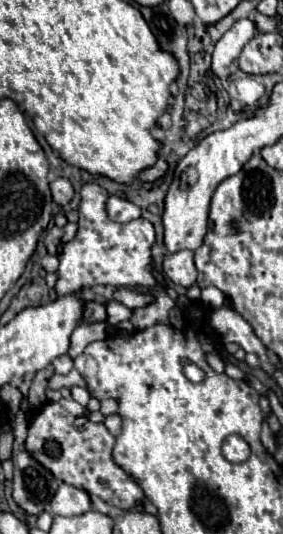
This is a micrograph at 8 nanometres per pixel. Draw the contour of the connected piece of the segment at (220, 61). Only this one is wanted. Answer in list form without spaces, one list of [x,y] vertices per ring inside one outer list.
[[[245,18],[233,24],[231,30],[223,34],[223,38],[215,44],[213,50],[213,60],[211,60],[211,70],[217,78],[229,78],[231,74],[237,72],[237,58],[247,40],[255,36],[255,24]]]

